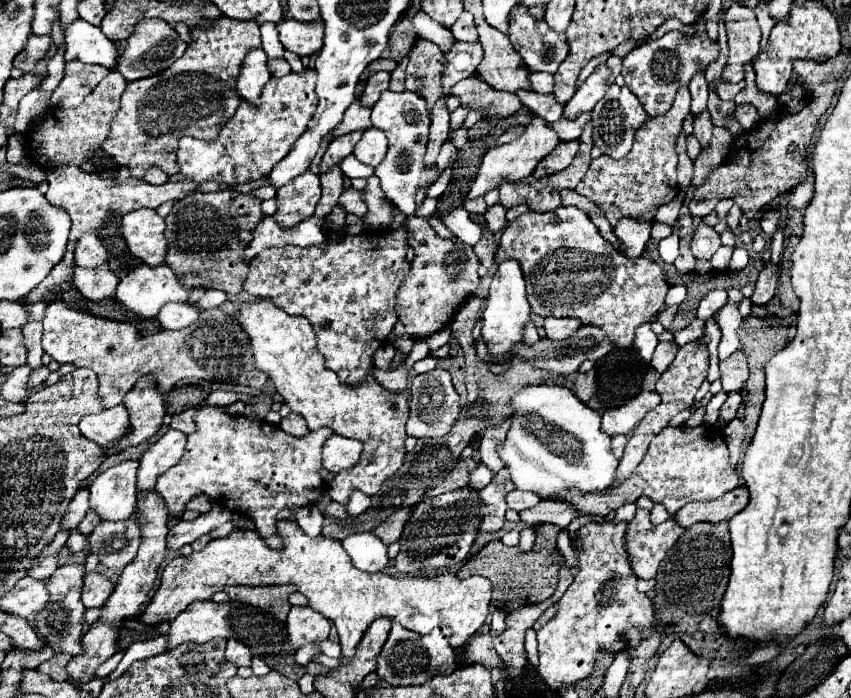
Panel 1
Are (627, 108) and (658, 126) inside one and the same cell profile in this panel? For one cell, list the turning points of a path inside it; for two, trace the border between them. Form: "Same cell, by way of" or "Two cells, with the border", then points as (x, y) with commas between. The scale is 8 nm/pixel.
Two cells, with the border (603, 154), (609, 155), (610, 157), (612, 157), (612, 159), (622, 159), (622, 157), (625, 157), (631, 151), (636, 132), (649, 118)

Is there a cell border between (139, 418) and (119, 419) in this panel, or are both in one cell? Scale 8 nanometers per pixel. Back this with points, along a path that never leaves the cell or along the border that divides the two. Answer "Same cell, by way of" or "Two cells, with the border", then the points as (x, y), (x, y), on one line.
Two cells, with the border (107, 448), (115, 448), (121, 440), (125, 440), (130, 434), (130, 414), (128, 409), (122, 404)

